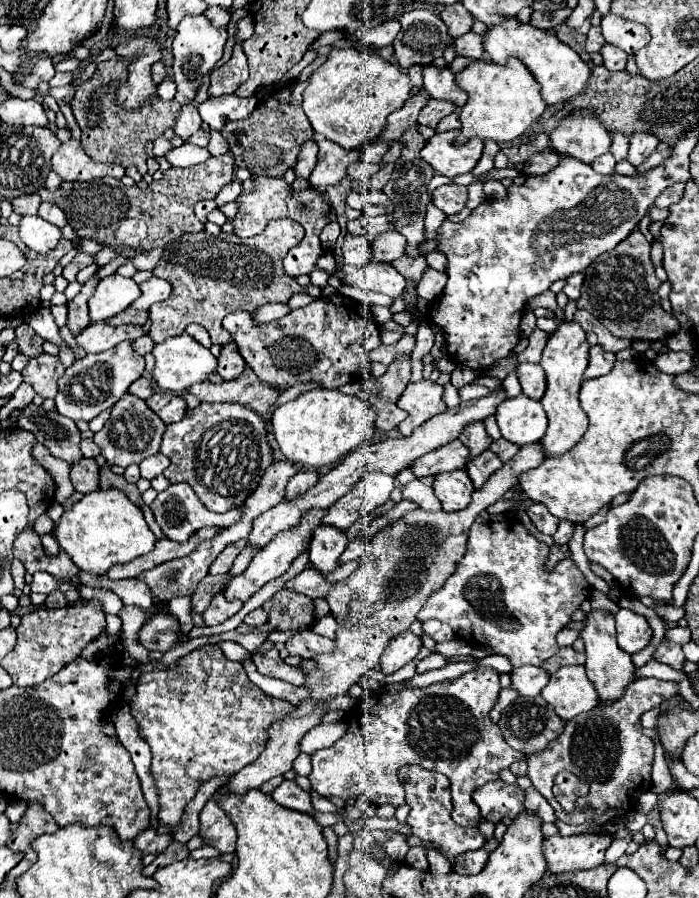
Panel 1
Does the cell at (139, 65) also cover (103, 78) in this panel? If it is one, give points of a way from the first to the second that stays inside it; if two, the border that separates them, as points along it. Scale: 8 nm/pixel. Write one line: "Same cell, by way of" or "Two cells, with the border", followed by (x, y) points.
Two cells, with the border (118, 56), (125, 57), (129, 61), (129, 67), (127, 84), (125, 84), (118, 91), (118, 96), (116, 99), (117, 103)

